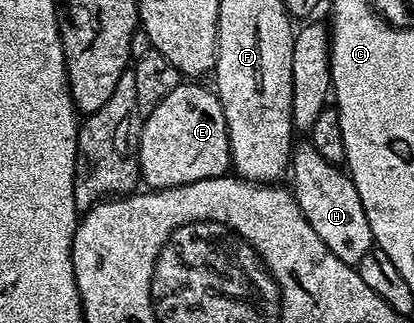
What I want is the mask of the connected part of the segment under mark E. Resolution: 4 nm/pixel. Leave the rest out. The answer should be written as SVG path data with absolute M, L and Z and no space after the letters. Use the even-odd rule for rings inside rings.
M184 81L161 104L146 111L139 133L139 177L144 187L168 190L197 180L224 177L231 170L225 112L214 89Z

